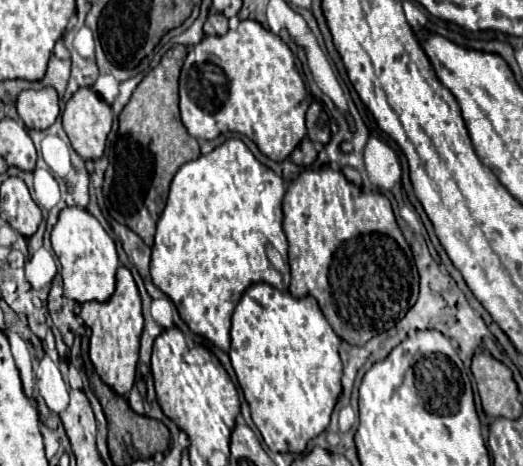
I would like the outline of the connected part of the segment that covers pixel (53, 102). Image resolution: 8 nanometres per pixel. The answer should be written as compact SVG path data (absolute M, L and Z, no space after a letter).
M53 87L23 91L17 99L17 113L27 129L47 129L59 117L59 97Z

